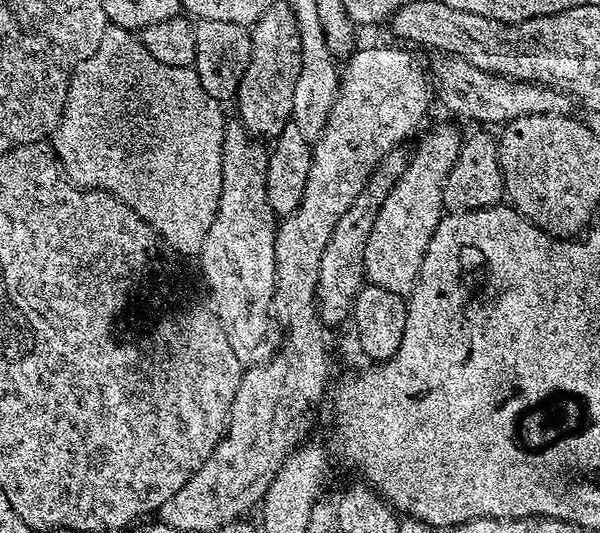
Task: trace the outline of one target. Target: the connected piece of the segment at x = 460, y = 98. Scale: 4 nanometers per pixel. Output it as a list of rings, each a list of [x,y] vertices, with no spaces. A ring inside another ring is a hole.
[[[448,56],[446,62],[446,74],[438,90],[438,96],[443,100],[445,108],[456,116],[482,122],[484,124],[481,125],[484,126],[492,126],[488,124],[503,126],[520,117],[567,116],[573,113],[573,99],[556,88],[478,70],[477,67],[470,66],[461,56]]]

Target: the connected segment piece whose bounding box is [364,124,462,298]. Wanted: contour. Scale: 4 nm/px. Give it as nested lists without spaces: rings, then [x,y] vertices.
[[[436,124],[416,144],[416,149],[410,152],[408,164],[404,173],[396,177],[396,183],[388,190],[388,196],[382,206],[376,211],[376,222],[373,224],[368,240],[364,244],[364,271],[367,279],[373,284],[381,284],[395,296],[407,297],[412,285],[420,275],[420,267],[424,261],[426,250],[430,246],[430,238],[440,225],[445,215],[444,183],[448,180],[454,162],[458,162],[458,154],[462,143],[462,135],[452,124]]]

